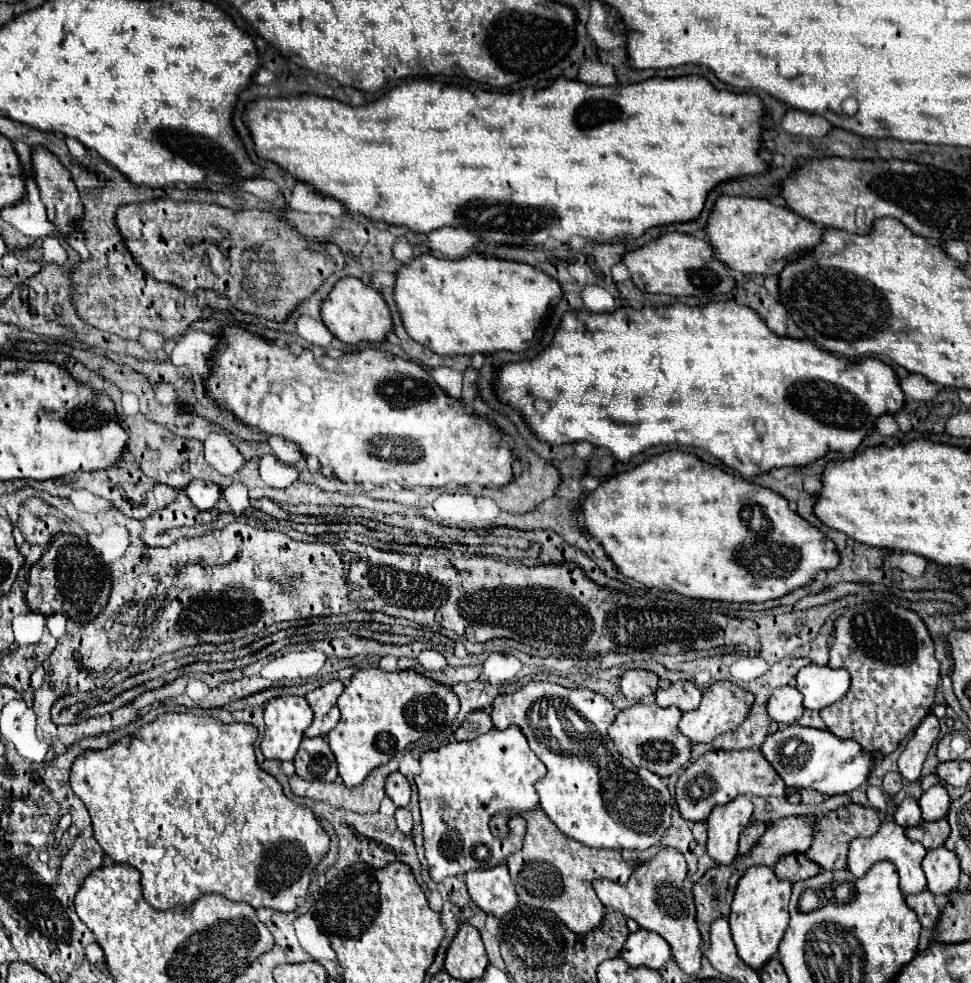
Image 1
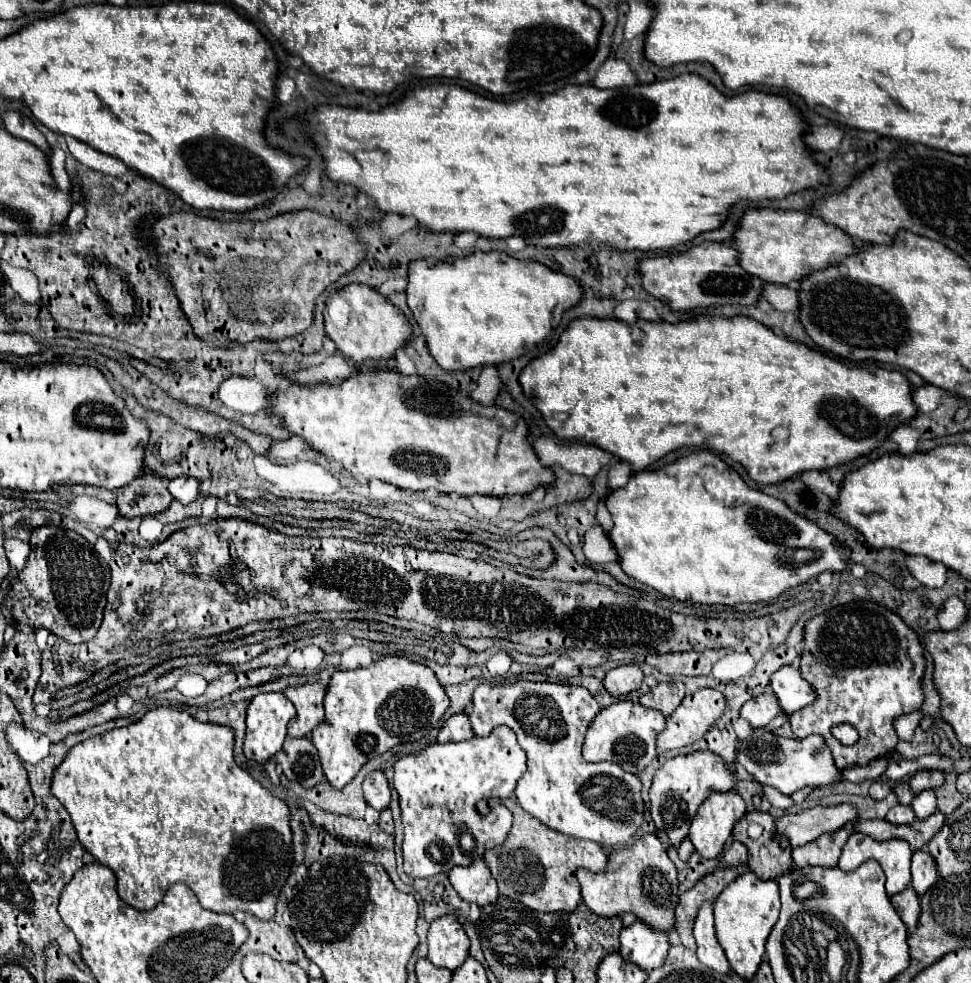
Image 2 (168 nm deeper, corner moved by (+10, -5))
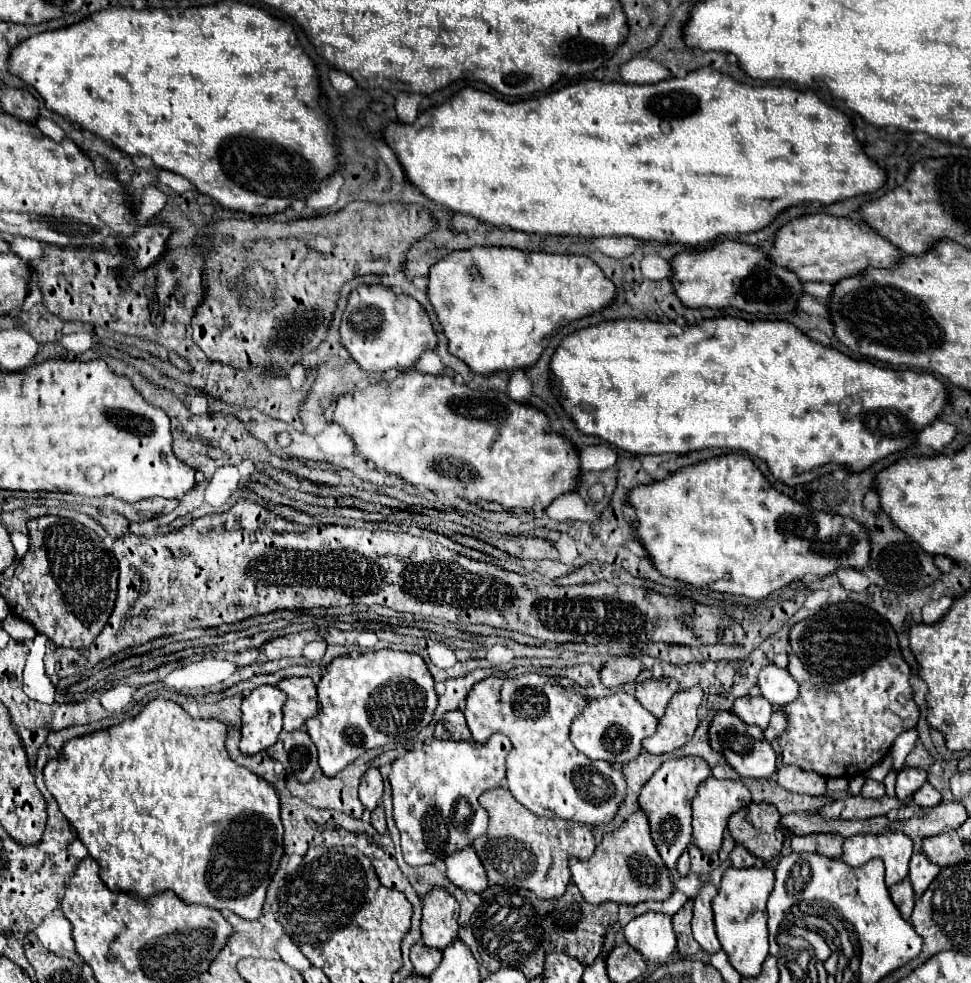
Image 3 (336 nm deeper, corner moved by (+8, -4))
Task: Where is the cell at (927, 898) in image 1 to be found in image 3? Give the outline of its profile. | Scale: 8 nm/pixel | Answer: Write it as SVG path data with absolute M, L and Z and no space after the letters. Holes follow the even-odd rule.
M908 879L896 883L890 887L890 897L894 901L894 905L898 907L898 911L902 913L902 917L908 921L910 919L910 913L914 909L914 891L912 891L912 885Z

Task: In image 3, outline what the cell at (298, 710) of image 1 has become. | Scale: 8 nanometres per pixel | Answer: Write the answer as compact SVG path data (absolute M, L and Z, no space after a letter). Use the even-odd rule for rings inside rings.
M260 685L242 701L240 751L254 755L276 743L282 731L282 705L286 697L274 685Z

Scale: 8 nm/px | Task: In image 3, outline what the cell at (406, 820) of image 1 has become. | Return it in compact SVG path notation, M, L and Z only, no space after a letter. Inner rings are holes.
M378 805L378 807L372 811L370 823L372 823L380 833L386 831L386 817L384 817L384 807L382 807L382 805Z

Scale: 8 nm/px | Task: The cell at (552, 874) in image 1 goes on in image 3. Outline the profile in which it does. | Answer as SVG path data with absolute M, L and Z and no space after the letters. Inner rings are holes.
M506 787L490 789L482 793L478 801L490 817L486 835L474 839L474 849L488 873L488 881L492 885L498 883L514 889L530 889L540 899L562 897L570 883L568 859L588 859L594 853L596 843L590 829L576 821L536 817L520 805Z

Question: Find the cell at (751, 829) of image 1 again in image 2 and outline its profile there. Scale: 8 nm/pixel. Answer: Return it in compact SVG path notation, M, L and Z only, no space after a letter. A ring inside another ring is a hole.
M734 840L732 846L724 852L724 862L730 864L730 866L746 864L746 860L748 860L748 848L742 842L738 842L738 840Z

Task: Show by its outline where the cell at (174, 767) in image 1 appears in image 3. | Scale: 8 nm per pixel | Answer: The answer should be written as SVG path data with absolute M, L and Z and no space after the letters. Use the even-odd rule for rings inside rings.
M164 697L152 699L136 717L122 721L120 725L112 725L104 731L96 731L90 735L76 737L68 741L58 753L56 759L50 759L44 767L44 783L52 797L56 799L60 811L66 815L66 819L76 829L78 839L88 849L90 857L100 865L100 879L106 883L106 887L112 893L136 893L136 897L148 899L150 895L156 895L160 891L172 889L182 901L188 905L200 903L208 905L212 909L228 909L244 919L258 919L268 883L272 879L272 873L278 867L278 861L282 857L282 823L280 823L280 801L276 789L262 781L262 777L254 775L252 771L236 765L226 749L224 749L224 737L226 737L226 725L216 719L192 719L180 705L174 701L168 701Z

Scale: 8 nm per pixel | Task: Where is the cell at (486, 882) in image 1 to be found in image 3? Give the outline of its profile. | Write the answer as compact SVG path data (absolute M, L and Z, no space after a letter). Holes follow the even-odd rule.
M472 847L448 855L444 863L446 863L446 875L456 887L474 893L482 893L488 887L488 877Z

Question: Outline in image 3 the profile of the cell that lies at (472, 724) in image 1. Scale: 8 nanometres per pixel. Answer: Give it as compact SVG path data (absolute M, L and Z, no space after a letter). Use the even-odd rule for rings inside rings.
M448 711L434 729L436 739L454 739L454 741L470 741L470 729L464 721L462 711Z

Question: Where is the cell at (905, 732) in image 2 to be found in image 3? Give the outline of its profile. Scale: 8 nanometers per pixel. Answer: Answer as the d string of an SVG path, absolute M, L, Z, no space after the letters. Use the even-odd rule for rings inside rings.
M908 729L904 731L902 735L896 737L892 749L890 749L890 757L892 757L892 769L894 771L900 771L904 767L904 761L906 761L906 755L912 751L912 747L916 745L916 739L918 739L918 731L916 729Z

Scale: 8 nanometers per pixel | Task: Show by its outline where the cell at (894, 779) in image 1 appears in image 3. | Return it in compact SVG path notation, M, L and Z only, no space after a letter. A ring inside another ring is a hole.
M866 779L860 795L862 795L862 797L870 797L870 799L880 799L880 797L884 797L884 783Z

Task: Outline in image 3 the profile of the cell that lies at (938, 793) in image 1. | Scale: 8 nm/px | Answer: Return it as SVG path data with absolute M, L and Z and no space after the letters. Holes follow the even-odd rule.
M924 783L916 793L914 793L914 803L918 807L932 807L932 805L938 805L942 801L942 795L940 791L936 791L930 783Z

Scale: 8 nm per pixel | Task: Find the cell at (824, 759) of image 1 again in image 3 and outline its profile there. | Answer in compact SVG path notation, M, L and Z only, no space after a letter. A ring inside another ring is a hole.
M718 711L714 713L708 729L710 747L714 751L720 751L726 759L726 763L746 779L770 779L776 775L776 755L770 747L770 743L764 739L764 733L752 725L744 725L732 711Z

